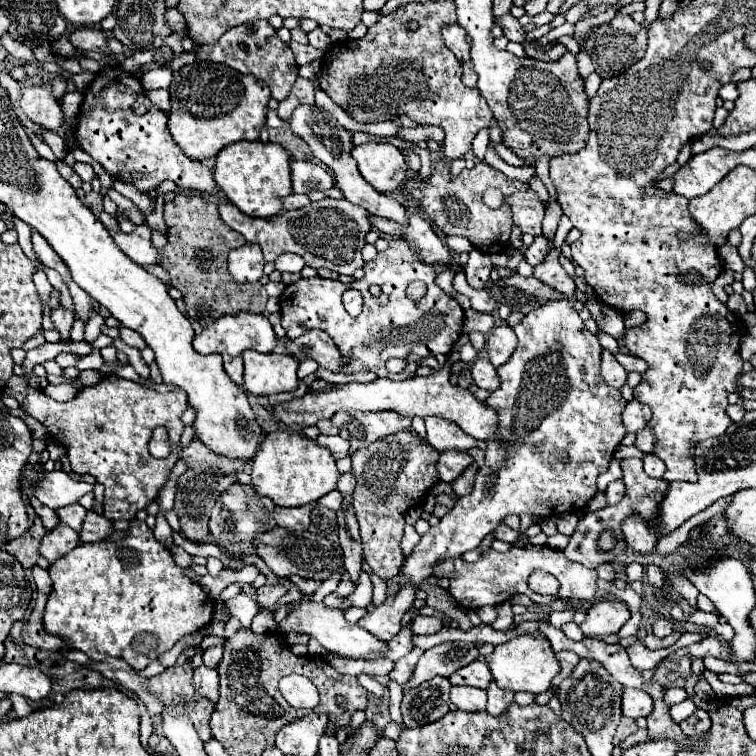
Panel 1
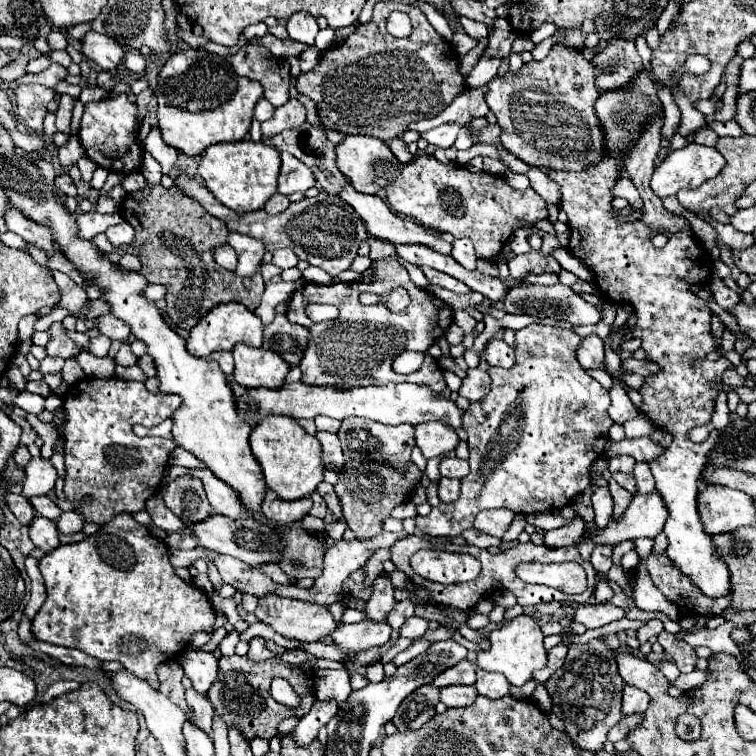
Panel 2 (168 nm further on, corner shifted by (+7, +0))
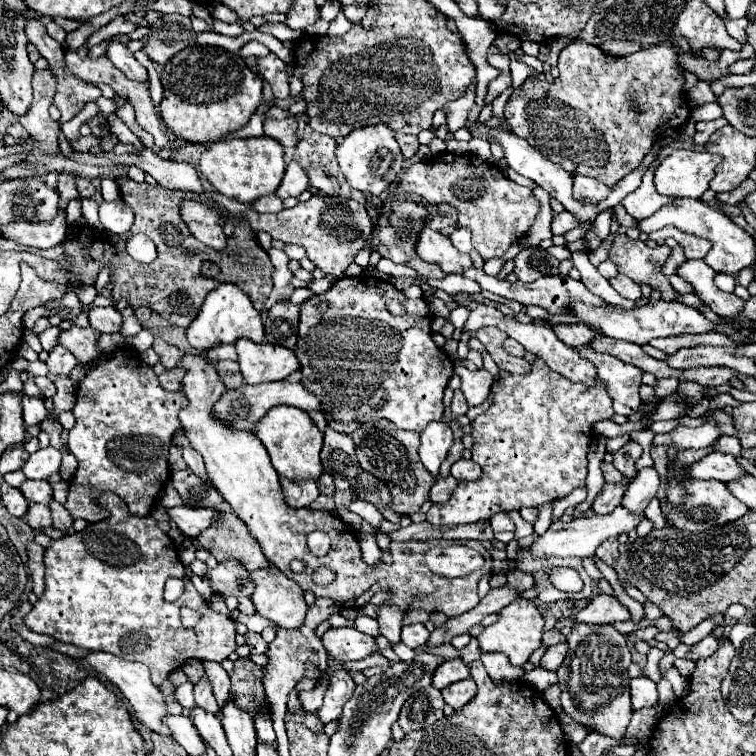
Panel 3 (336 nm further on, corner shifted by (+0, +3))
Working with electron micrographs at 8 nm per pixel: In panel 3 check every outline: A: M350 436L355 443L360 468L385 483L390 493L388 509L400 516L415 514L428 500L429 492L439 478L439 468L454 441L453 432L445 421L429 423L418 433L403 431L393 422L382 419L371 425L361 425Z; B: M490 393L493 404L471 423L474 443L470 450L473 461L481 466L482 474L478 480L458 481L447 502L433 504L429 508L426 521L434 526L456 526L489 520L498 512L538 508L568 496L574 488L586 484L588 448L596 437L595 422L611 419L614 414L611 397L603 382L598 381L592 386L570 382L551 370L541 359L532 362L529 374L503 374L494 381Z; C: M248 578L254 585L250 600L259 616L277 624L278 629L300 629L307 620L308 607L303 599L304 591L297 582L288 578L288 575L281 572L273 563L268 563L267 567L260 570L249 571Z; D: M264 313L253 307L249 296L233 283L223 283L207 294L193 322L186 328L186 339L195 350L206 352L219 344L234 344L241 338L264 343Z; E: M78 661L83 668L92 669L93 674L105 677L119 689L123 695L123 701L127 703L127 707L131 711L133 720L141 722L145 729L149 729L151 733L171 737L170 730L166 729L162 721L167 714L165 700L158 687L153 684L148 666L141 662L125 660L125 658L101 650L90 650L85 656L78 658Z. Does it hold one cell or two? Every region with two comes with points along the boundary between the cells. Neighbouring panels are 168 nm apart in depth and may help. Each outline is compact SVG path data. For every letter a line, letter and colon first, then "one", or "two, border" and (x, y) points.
A: two, border (420, 433), (417, 450), (420, 462), (436, 480)
B: one
C: one
D: one
E: one

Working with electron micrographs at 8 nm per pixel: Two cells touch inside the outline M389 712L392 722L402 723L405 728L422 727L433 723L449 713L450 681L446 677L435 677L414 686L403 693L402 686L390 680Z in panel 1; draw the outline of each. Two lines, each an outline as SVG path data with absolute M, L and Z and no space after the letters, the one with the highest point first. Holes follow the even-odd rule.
M438 676L404 693L400 713L405 728L422 727L447 715L450 690L448 678Z
M390 680L386 687L389 689L388 693L390 699L388 702L388 708L389 712L391 713L390 717L392 722L402 723L402 715L400 713L400 704L404 696L402 686L397 684L395 681Z

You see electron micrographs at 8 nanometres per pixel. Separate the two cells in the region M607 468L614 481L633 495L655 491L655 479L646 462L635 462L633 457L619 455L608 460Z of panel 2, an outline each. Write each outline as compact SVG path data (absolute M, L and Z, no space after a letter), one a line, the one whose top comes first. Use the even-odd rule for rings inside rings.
M619 455L613 459L608 460L608 470L612 474L614 481L629 491L633 495L637 494L638 486L636 484L636 478L634 478L634 466L635 459L627 455Z
M635 462L634 478L638 486L637 494L649 494L655 491L655 479L646 462Z

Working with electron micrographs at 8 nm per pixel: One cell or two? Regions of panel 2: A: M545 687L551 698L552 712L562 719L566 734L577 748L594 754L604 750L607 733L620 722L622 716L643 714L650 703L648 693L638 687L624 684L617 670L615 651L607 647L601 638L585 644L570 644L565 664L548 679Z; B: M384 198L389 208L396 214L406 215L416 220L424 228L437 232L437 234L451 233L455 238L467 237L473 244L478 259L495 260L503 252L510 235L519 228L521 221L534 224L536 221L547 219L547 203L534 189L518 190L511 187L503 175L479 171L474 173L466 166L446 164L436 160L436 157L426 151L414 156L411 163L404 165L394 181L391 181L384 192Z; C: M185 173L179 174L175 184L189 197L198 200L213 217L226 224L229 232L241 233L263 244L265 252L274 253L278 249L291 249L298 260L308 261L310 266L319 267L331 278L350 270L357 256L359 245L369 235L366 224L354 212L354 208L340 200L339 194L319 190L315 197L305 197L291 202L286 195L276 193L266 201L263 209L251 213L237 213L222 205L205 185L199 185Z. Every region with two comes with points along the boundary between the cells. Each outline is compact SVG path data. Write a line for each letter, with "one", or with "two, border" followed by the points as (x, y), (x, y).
A: two, border (625, 684), (620, 702), (622, 715)
B: one
C: two, border (291, 202), (285, 209), (275, 214), (269, 214), (263, 210)

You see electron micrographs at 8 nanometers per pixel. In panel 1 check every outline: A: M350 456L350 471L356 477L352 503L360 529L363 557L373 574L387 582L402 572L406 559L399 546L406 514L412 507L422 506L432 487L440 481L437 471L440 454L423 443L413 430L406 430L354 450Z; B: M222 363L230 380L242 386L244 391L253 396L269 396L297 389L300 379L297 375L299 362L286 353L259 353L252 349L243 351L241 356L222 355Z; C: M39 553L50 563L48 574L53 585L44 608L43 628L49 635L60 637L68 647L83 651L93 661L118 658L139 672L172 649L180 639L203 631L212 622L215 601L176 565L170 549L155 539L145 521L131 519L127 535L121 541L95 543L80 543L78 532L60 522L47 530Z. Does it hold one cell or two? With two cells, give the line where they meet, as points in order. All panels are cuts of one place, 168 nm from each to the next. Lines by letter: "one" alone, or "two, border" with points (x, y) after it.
A: one
B: two, border (241, 356), (243, 362), (242, 386)
C: two, border (80, 543), (65, 554), (50, 563)

